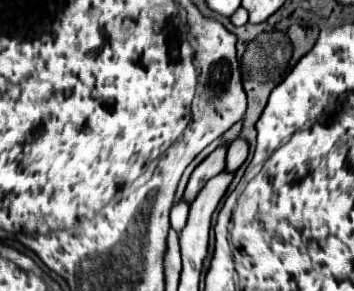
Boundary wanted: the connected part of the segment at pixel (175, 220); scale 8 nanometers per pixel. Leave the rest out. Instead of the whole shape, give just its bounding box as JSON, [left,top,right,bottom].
[171,202,189,230]

